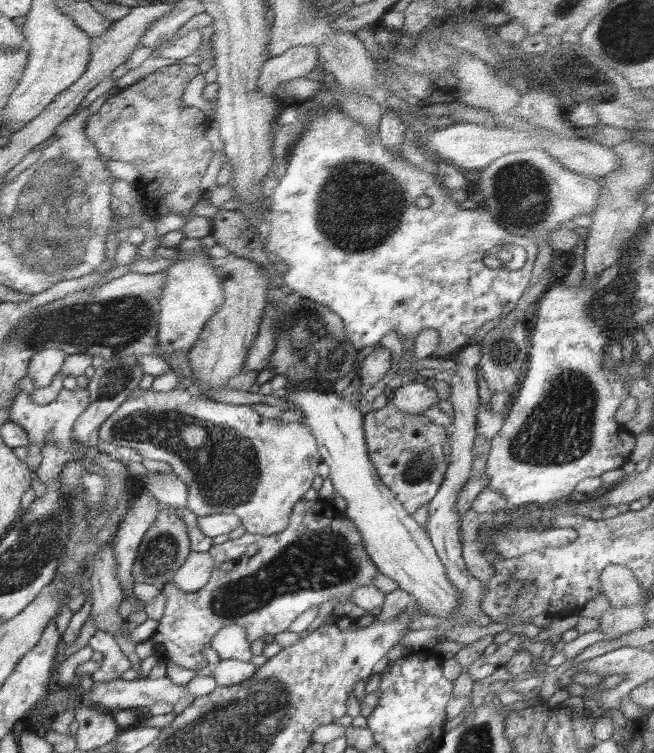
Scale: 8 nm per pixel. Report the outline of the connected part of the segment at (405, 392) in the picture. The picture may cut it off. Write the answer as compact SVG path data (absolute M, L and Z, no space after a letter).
M408 383L394 389L391 398L394 407L410 414L422 414L440 401L432 383Z

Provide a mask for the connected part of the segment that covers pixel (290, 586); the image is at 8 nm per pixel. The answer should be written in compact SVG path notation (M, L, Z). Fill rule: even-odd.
M300 500L290 514L288 528L282 532L276 532L272 536L262 536L247 532L236 539L228 539L222 544L213 544L208 550L214 559L215 568L208 584L196 592L184 592L168 583L163 588L166 595L166 608L161 620L158 620L158 628L151 638L156 642L156 654L161 660L169 658L175 664L187 671L200 670L208 666L202 650L210 644L210 640L220 632L220 628L228 624L240 624L248 636L248 642L252 643L262 636L276 635L288 630L296 617L304 614L306 610L320 606L328 600L332 602L348 602L350 594L360 586L370 586L372 578L378 574L376 565L372 564L370 555L364 549L362 535L358 527L354 525L344 512L338 511L331 503L325 500ZM249 544L256 544L259 550L253 556L245 554ZM226 560L236 561L236 566L230 572L224 572L220 563Z

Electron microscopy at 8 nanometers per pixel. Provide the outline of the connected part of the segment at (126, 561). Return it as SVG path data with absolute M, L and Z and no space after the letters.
M140 489L140 494L133 500L130 509L124 514L114 534L114 554L118 562L118 580L120 586L132 592L135 576L132 566L135 563L138 547L148 528L158 516L159 501L150 492Z

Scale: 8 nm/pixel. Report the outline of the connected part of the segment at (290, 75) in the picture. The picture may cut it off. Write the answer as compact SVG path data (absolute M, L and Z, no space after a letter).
M306 45L293 46L286 52L266 60L260 71L258 88L266 96L271 96L275 88L282 82L305 77L318 65L316 47Z

